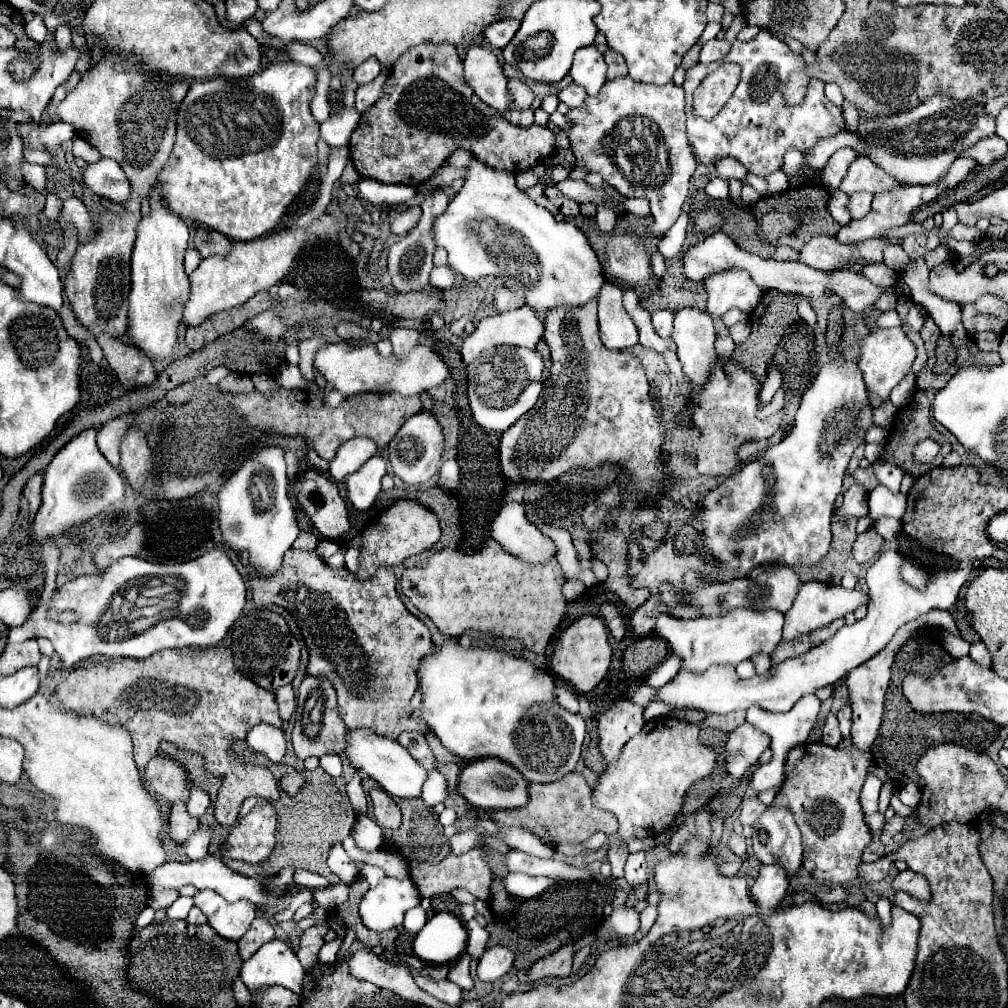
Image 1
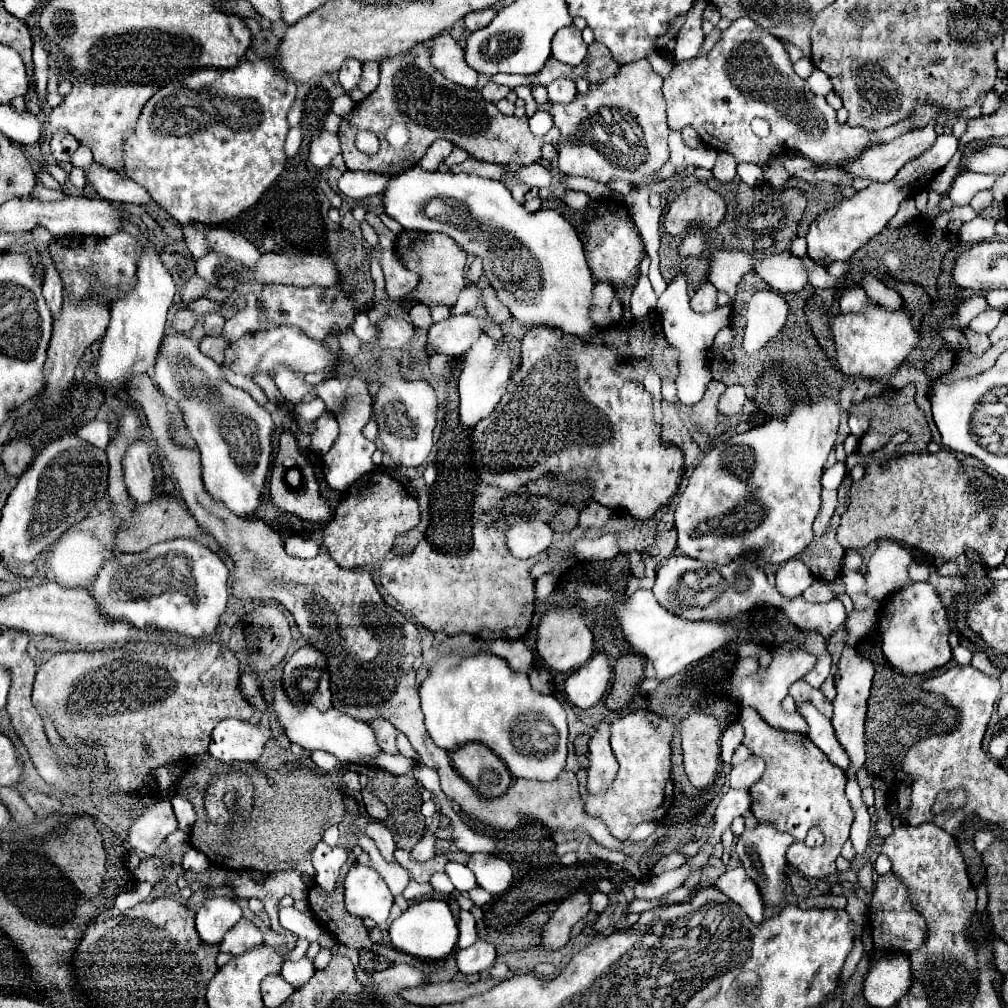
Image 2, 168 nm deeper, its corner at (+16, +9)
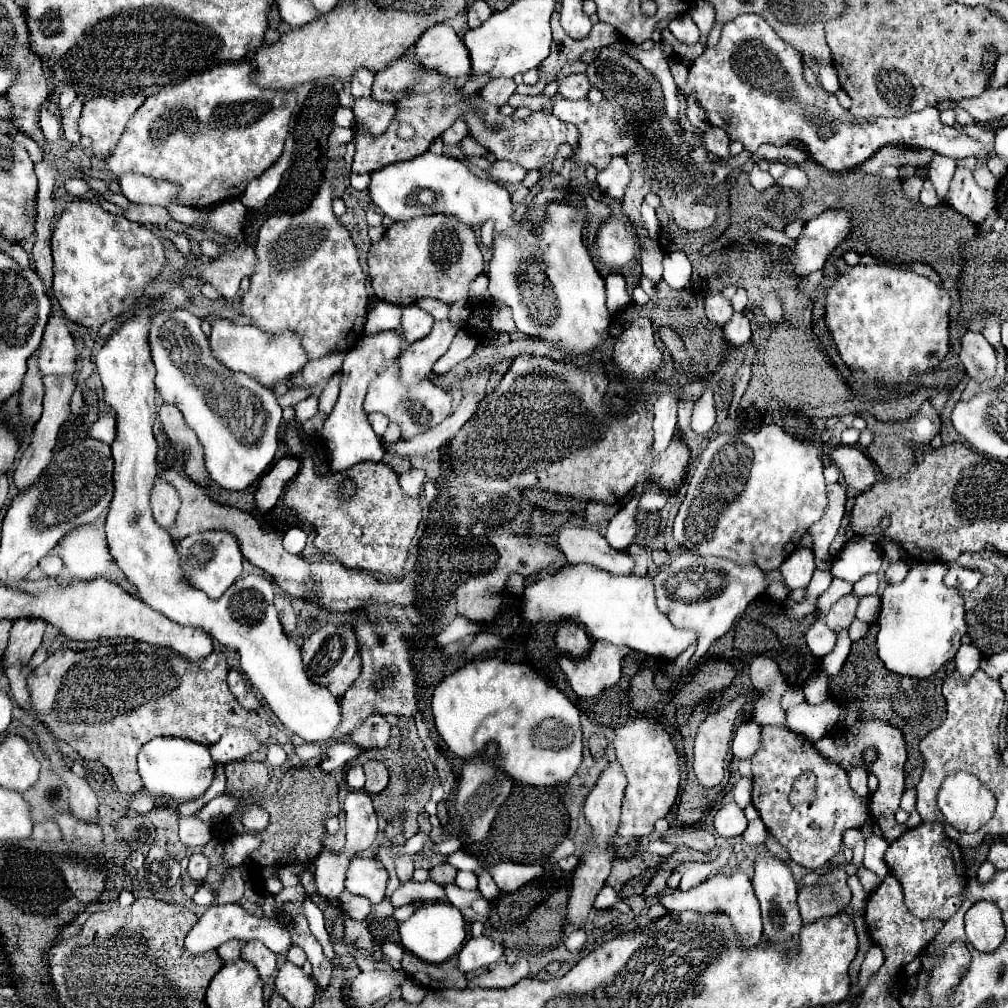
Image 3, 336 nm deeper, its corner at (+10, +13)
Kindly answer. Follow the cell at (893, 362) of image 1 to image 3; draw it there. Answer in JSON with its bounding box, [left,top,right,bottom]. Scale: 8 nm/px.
[826,265,950,385]

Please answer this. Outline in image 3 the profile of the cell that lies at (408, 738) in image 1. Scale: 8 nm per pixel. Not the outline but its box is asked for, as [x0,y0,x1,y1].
[350,715,390,749]

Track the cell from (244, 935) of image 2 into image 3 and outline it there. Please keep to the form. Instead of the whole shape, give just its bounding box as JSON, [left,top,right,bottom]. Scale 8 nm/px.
[242,941,278,997]

